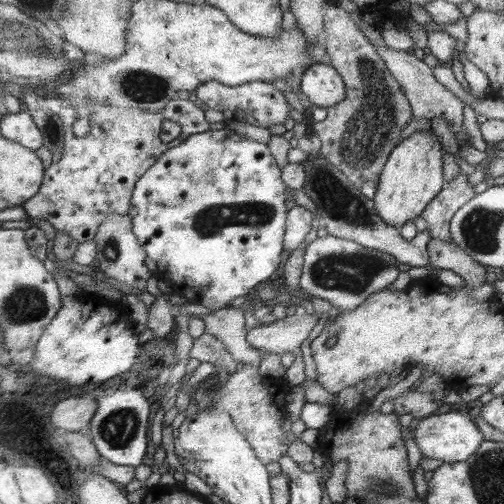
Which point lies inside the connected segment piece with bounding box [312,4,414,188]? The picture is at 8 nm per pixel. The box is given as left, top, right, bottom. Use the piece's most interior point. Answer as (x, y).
(359, 134)

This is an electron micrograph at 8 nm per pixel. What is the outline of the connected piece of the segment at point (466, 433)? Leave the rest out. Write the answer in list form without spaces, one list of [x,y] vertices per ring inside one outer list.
[[[458,411],[431,415],[420,421],[413,434],[411,445],[420,448],[425,457],[442,460],[444,463],[469,460],[485,441],[483,431],[473,417]]]

